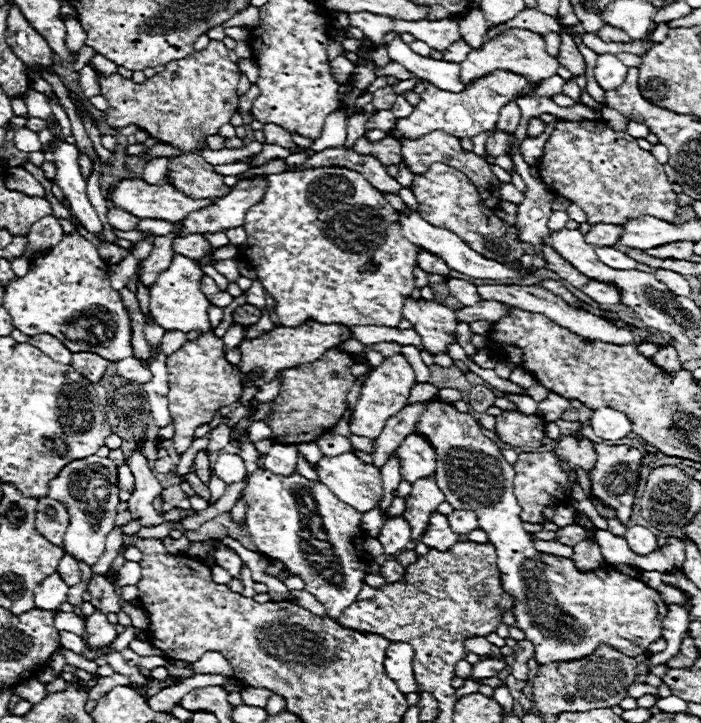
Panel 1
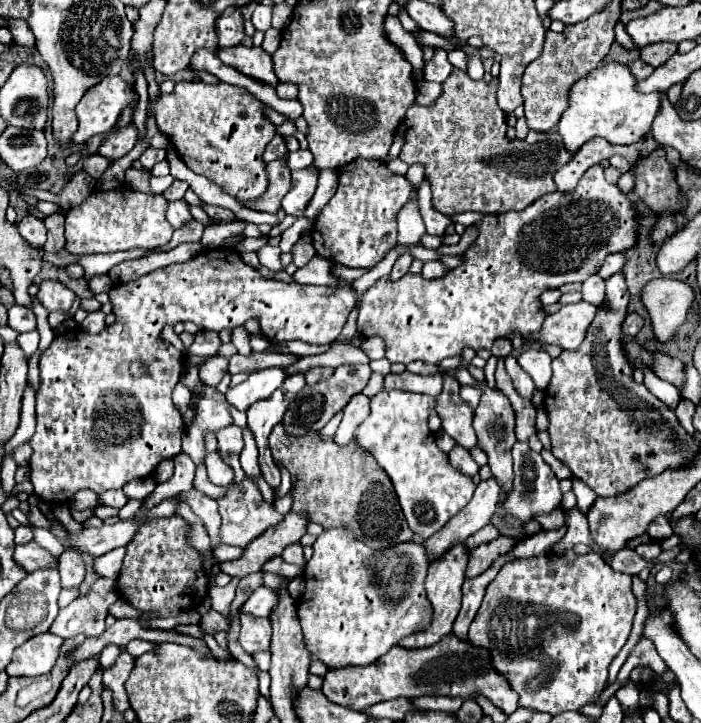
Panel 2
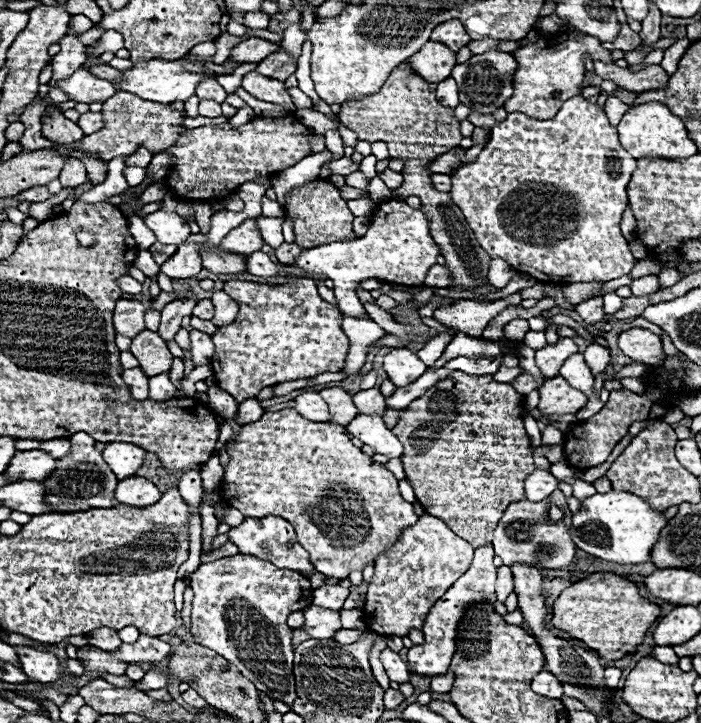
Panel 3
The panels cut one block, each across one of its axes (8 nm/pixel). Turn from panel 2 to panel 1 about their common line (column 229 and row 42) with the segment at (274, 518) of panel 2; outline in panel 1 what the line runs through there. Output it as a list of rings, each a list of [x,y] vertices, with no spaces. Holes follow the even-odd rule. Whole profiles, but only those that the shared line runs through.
[[[508,28],[498,38],[486,42],[482,50],[472,50],[468,54],[468,58],[462,62],[460,80],[466,84],[472,84],[474,80],[484,78],[486,74],[492,74],[494,70],[506,70],[506,72],[524,76],[530,84],[540,84],[542,80],[554,76],[558,68],[560,68],[558,60],[546,54],[546,44],[540,34],[534,34],[534,32],[522,30],[522,28]]]

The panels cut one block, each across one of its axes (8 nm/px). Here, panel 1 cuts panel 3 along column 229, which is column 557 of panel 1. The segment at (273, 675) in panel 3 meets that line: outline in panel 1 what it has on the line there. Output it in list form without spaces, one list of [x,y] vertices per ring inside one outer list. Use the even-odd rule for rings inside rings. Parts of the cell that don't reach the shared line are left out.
[[[434,398],[426,404],[420,414],[416,426],[416,434],[422,434],[434,450],[438,450],[438,466],[436,466],[436,484],[450,502],[458,510],[474,510],[480,520],[480,528],[488,534],[490,542],[498,552],[498,568],[502,574],[502,588],[514,596],[514,616],[516,628],[526,634],[526,640],[534,644],[534,658],[538,664],[560,662],[560,660],[578,660],[586,654],[592,654],[600,642],[620,650],[626,656],[640,656],[646,652],[648,644],[656,642],[662,636],[662,620],[668,612],[668,606],[660,598],[660,594],[646,586],[640,580],[628,578],[616,572],[612,566],[600,568],[598,572],[578,572],[570,558],[560,558],[552,554],[542,554],[534,548],[532,536],[522,528],[520,520],[520,504],[514,496],[514,468],[508,464],[500,452],[500,448],[482,434],[480,424],[472,414],[458,412],[454,404],[442,402]]]

